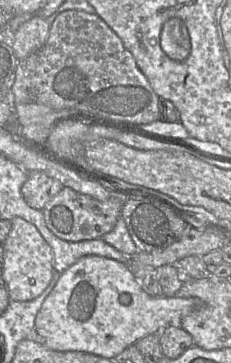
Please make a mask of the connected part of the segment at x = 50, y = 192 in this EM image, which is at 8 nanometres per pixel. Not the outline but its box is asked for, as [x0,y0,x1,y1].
[21,172,64,211]

